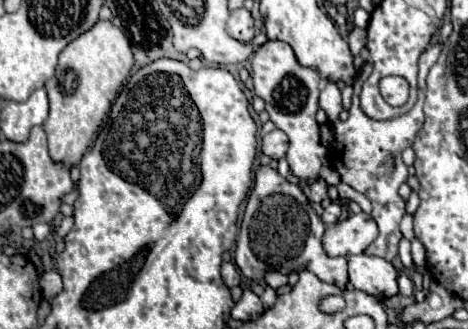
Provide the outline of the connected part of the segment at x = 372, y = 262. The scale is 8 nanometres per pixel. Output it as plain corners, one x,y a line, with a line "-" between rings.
365,253
347,257
347,261
349,283
355,289
365,291
369,295
377,295
379,299
397,295
397,271
389,261

